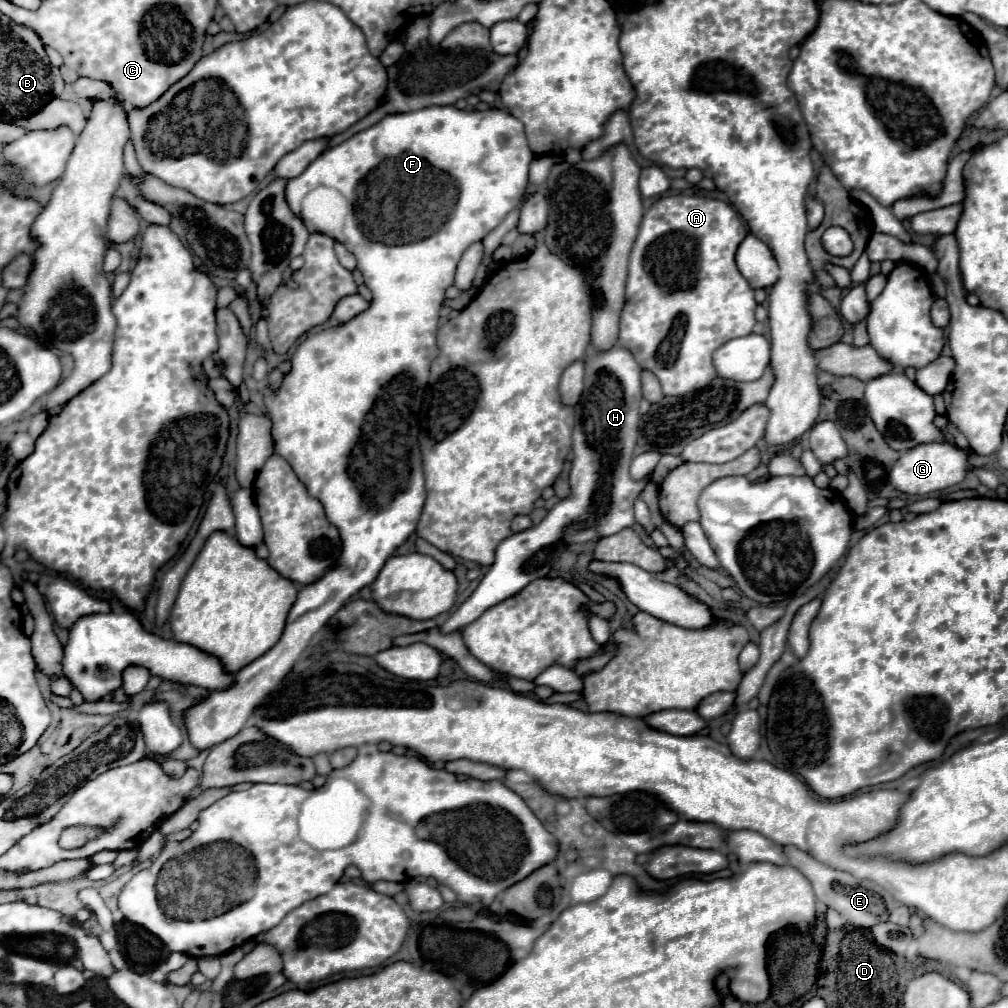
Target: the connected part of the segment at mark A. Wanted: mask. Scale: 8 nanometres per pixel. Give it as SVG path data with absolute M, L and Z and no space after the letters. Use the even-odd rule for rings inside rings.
M676 194L676 196L664 196L658 202L652 204L652 208L644 214L642 226L640 226L640 234L634 242L632 254L630 254L630 266L628 266L628 282L626 282L626 304L622 308L620 314L620 338L618 344L626 350L630 350L636 358L636 362L640 364L642 370L652 372L660 384L662 384L662 392L664 396L686 396L688 392L700 390L702 386L708 386L712 380L718 378L716 368L712 364L712 354L718 346L726 344L732 338L740 338L740 336L748 336L756 324L756 300L754 300L754 290L750 288L750 284L746 282L746 278L738 272L736 264L734 264L734 252L738 248L738 244L742 242L742 238L748 234L748 226L746 222L740 218L740 214L734 210L732 204L716 200L716 198L706 198L706 196L686 196L686 194Z

